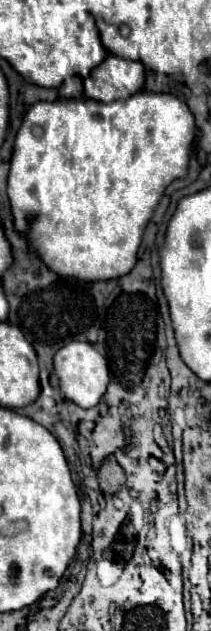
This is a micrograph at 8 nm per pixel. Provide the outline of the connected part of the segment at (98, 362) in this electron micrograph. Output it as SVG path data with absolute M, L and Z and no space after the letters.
M70 341L54 355L54 375L58 377L60 391L64 393L64 397L84 409L98 405L110 381L106 359L90 343L80 343L80 341Z

